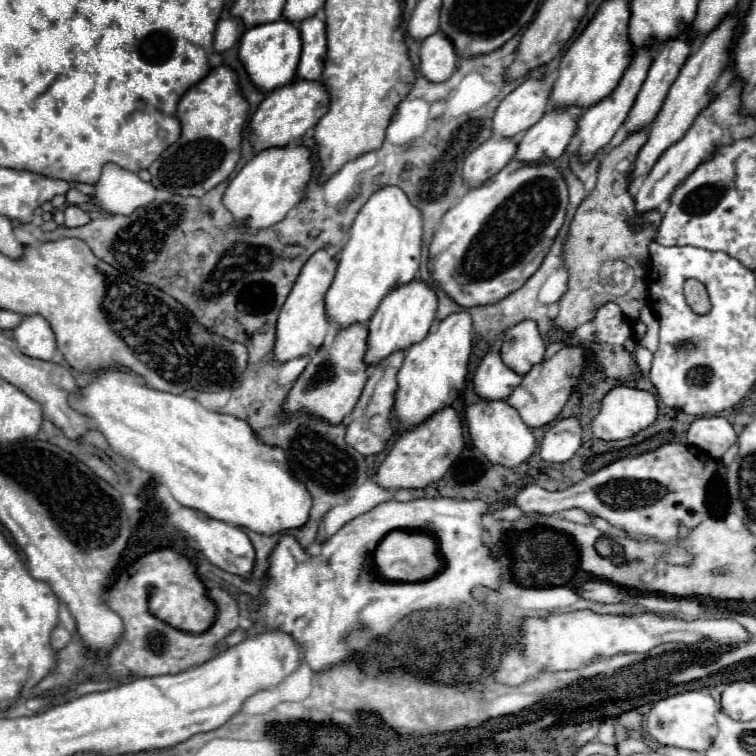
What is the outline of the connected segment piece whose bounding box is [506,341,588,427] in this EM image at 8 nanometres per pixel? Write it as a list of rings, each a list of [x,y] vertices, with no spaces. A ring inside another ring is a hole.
[[[550,343],[546,347],[544,359],[534,365],[522,379],[522,385],[514,389],[514,393],[506,399],[522,417],[528,427],[542,427],[556,419],[566,401],[570,399],[580,375],[586,371],[588,351],[584,345],[568,345],[568,343]]]

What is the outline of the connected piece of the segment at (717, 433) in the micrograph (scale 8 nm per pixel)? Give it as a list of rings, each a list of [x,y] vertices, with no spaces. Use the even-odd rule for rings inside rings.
[[[700,417],[688,429],[688,443],[720,459],[736,443],[736,433],[726,417]]]

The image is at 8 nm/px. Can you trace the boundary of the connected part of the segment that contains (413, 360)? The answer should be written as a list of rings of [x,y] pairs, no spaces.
[[[468,311],[448,315],[444,321],[436,323],[436,327],[426,335],[424,341],[408,347],[402,371],[398,371],[398,399],[394,405],[396,421],[414,427],[428,419],[432,413],[440,411],[442,407],[452,405],[464,389],[470,353],[472,317]]]

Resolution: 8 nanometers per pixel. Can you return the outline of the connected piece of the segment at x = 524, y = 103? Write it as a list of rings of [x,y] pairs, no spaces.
[[[528,77],[510,95],[502,99],[494,115],[494,135],[516,137],[532,127],[550,105],[550,87],[546,79]]]

